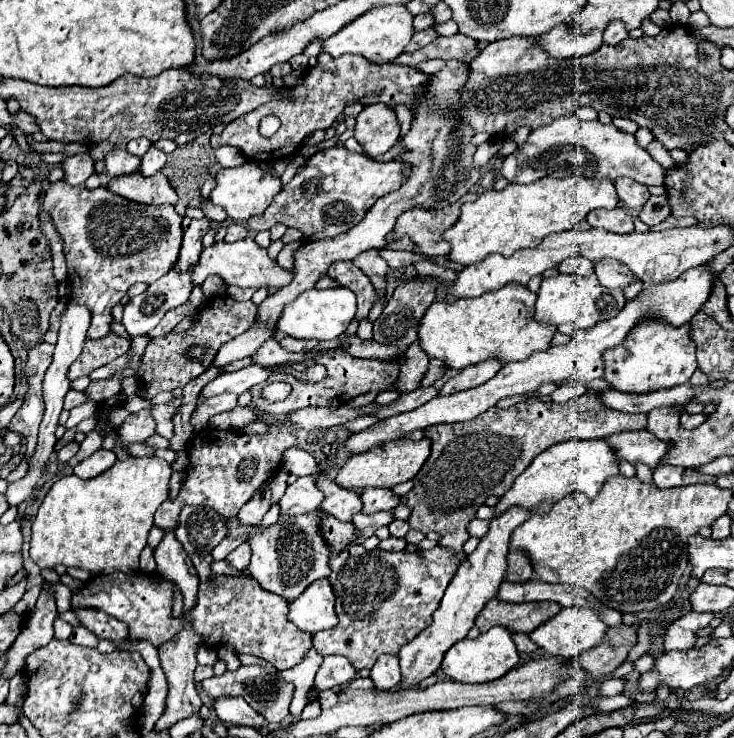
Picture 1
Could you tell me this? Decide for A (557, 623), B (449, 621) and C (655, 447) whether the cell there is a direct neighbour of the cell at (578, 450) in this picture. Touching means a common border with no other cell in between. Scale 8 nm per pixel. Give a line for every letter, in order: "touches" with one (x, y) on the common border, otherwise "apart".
A: apart
B: touches (514, 506)
C: touches (613, 448)

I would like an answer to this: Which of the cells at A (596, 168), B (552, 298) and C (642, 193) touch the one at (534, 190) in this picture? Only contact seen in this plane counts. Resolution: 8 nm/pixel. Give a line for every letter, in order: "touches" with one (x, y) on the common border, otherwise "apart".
A: touches (563, 177)
B: apart
C: touches (616, 193)

